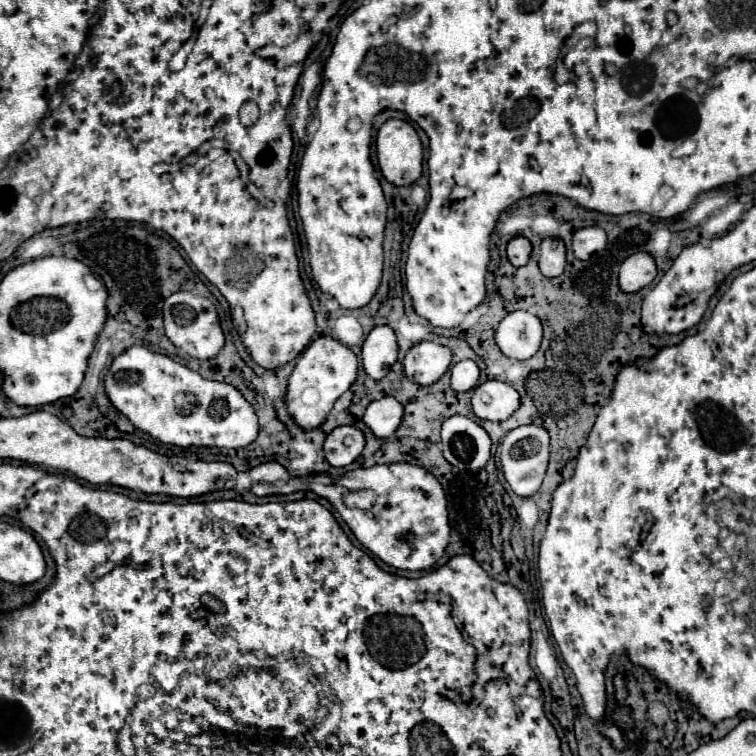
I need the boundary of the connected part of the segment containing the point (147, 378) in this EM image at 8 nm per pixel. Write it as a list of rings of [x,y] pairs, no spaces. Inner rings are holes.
[[[142,345],[130,347],[112,361],[104,385],[112,405],[140,431],[162,443],[230,449],[248,447],[258,437],[258,415],[236,387],[204,379],[196,371]]]

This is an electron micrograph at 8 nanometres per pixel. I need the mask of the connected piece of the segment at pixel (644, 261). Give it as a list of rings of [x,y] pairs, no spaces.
[[[634,253],[620,267],[620,289],[624,293],[636,293],[642,287],[650,285],[656,277],[656,263],[650,253]]]

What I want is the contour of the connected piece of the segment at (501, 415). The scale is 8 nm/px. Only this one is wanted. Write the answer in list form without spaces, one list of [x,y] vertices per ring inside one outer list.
[[[486,381],[474,389],[472,409],[476,417],[506,421],[520,407],[520,393],[504,381]]]

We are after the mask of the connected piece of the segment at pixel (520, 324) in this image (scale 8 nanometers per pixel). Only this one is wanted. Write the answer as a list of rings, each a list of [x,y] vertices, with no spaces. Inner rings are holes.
[[[512,311],[496,329],[496,343],[506,357],[530,359],[540,349],[542,323],[528,311]]]

